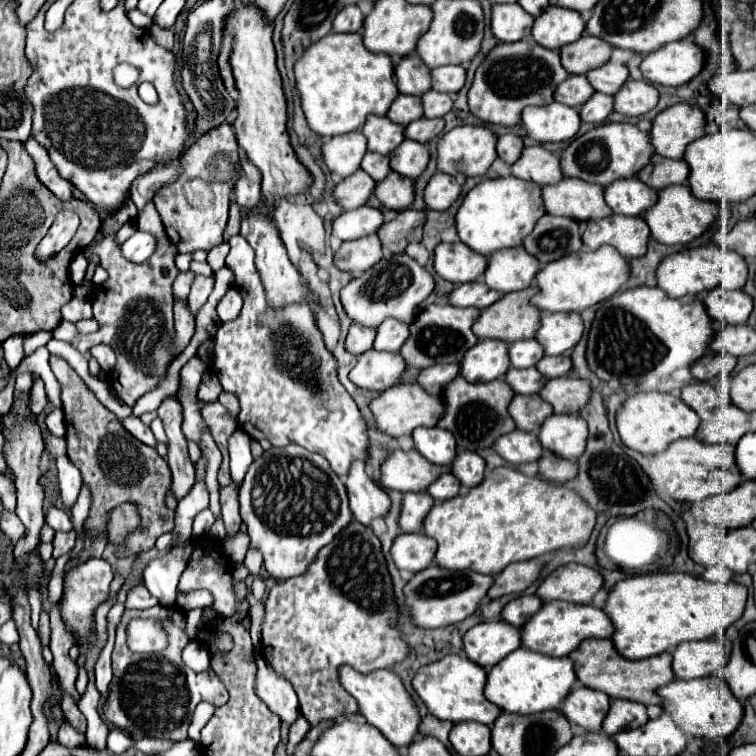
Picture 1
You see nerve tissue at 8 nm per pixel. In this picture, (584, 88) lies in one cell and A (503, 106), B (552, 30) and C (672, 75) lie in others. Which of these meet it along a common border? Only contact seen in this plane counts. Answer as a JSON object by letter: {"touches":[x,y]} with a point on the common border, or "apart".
{"A":{"touches":[557,85]},"B":"apart","C":"apart"}

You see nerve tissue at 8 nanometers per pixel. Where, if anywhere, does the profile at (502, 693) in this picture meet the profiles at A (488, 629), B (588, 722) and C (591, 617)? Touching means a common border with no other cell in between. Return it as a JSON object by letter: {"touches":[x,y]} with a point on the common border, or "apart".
{"A":{"touches":[504,657]},"B":{"touches":[566,696]},"C":{"touches":[542,653]}}

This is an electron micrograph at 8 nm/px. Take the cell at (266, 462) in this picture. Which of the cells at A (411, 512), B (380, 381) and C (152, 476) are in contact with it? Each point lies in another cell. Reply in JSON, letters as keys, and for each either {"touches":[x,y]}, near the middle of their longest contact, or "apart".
{"A":"apart","B":"apart","C":"apart"}

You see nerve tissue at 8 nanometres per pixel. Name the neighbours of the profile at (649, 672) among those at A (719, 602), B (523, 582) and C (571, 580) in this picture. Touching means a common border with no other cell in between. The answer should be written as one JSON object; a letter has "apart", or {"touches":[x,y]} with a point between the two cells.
{"A":{"touches":[633,659]},"B":"apart","C":"apart"}

